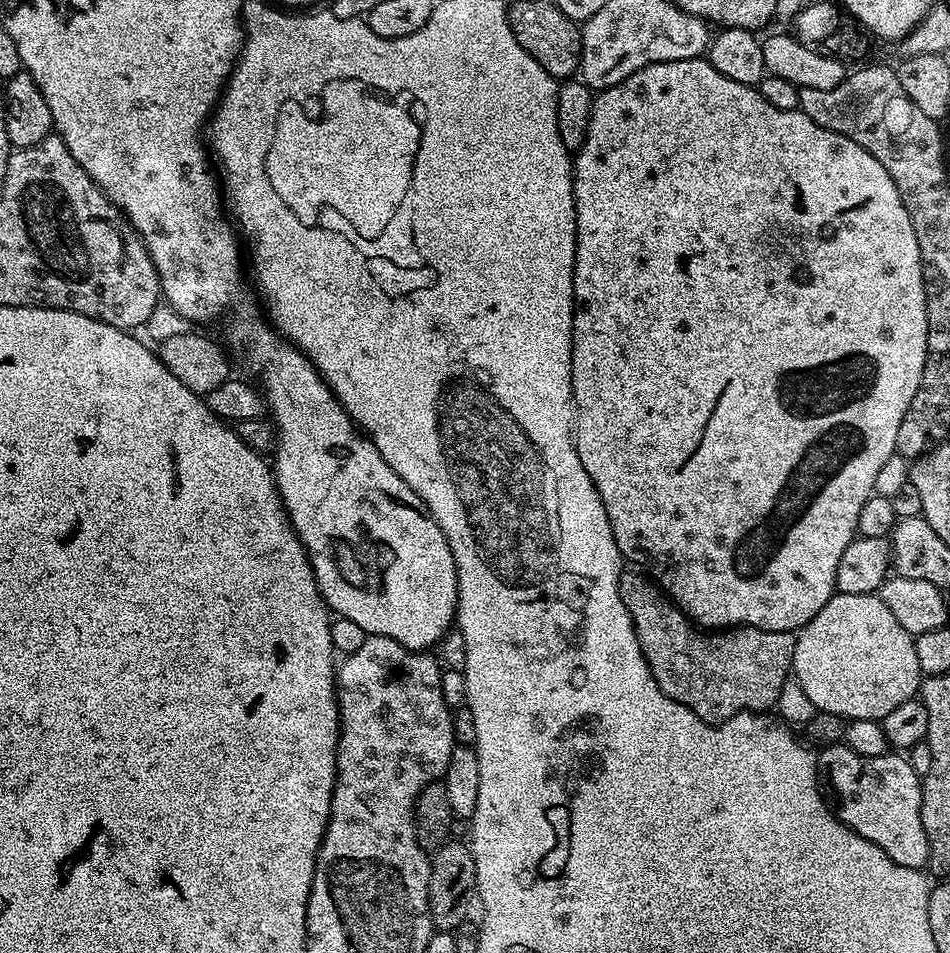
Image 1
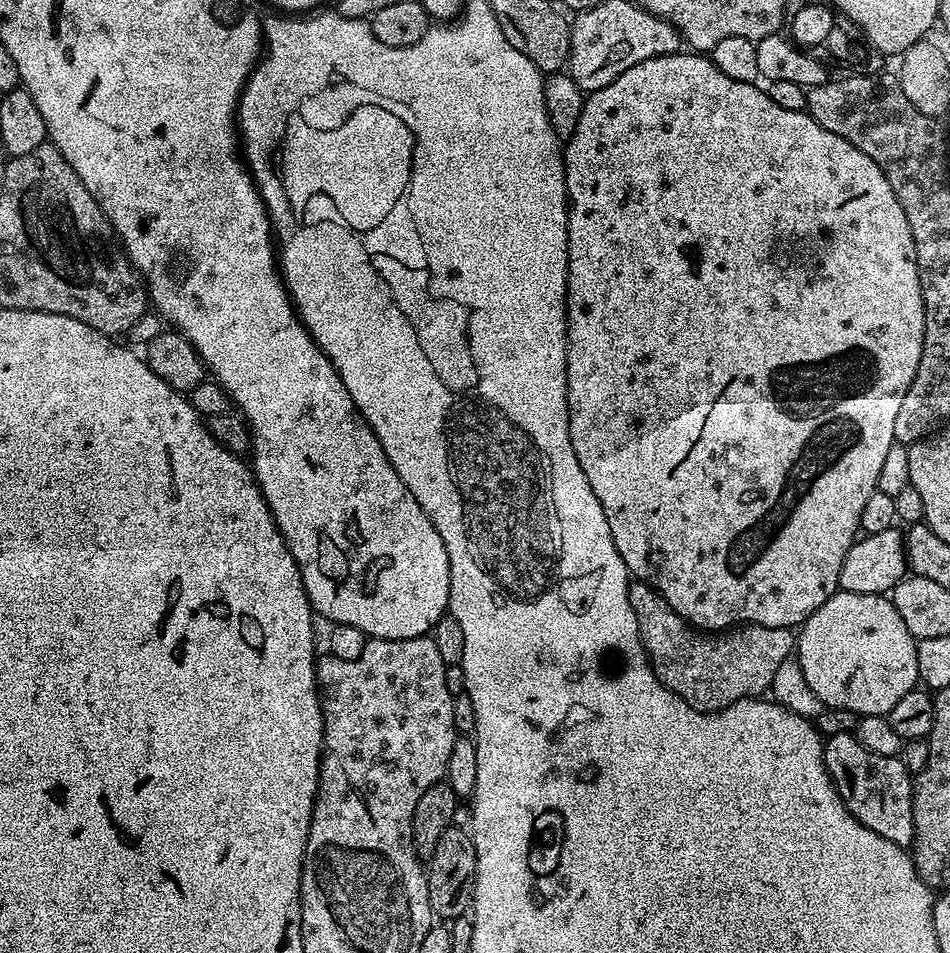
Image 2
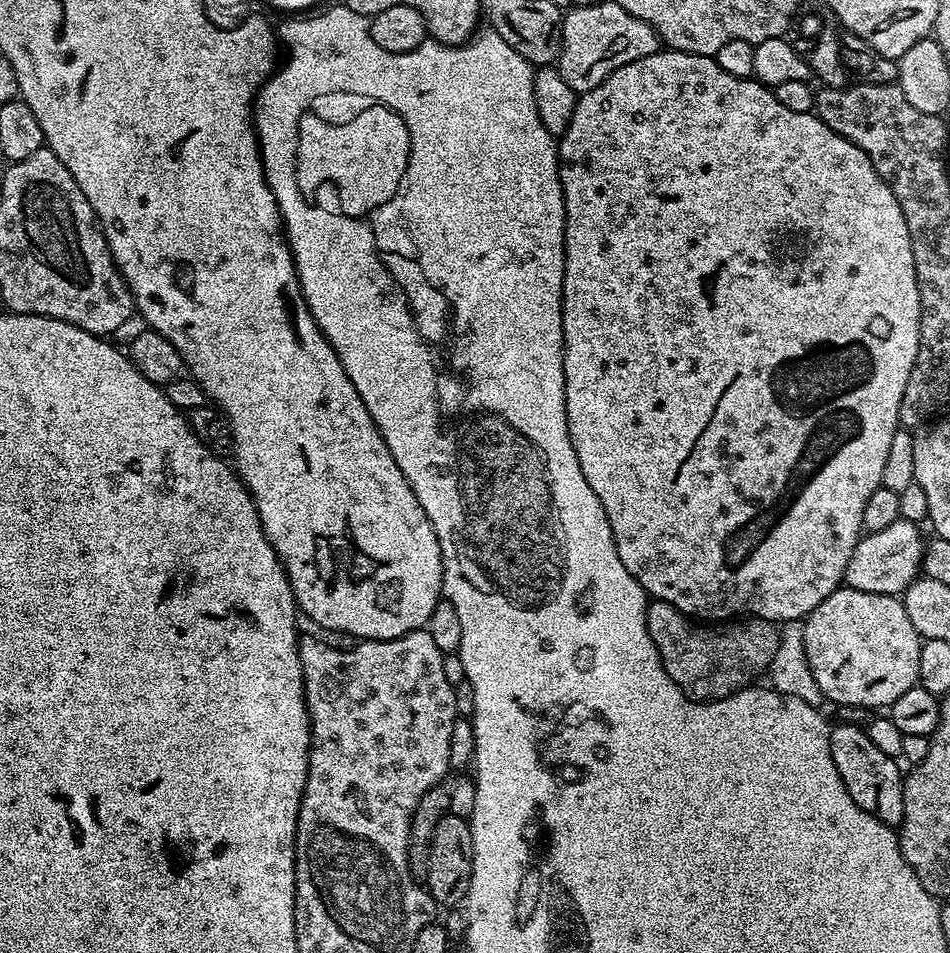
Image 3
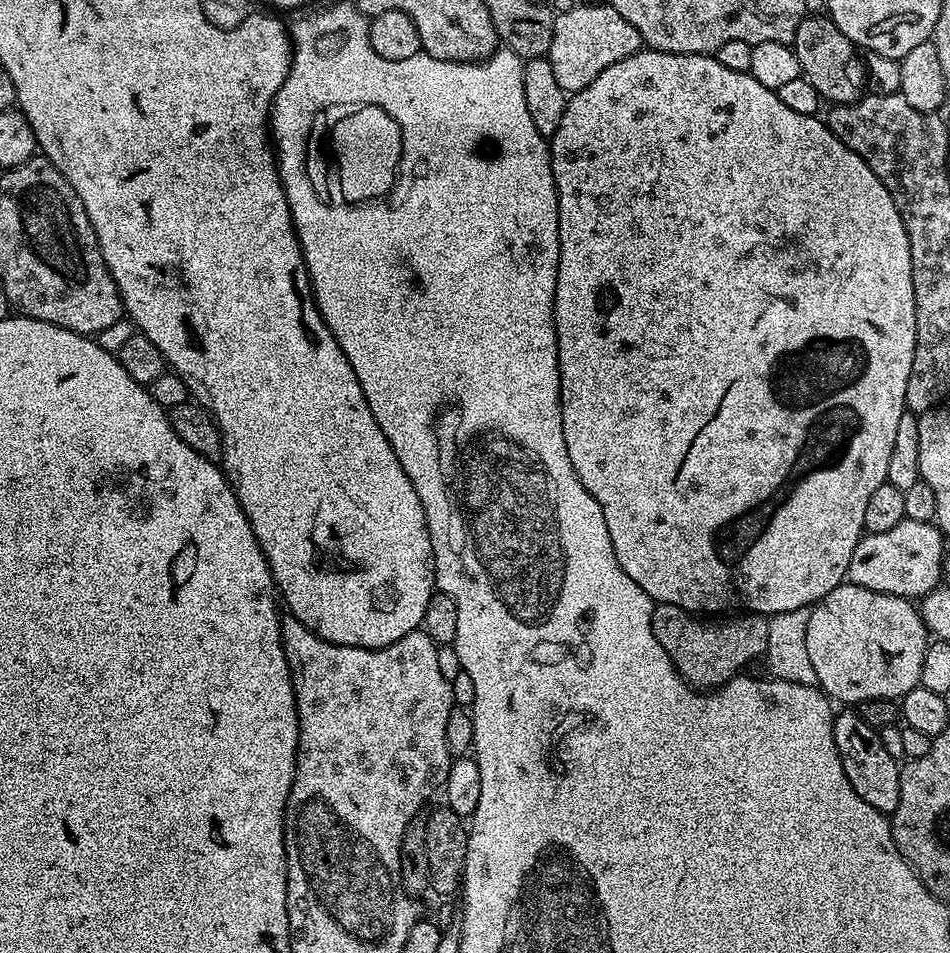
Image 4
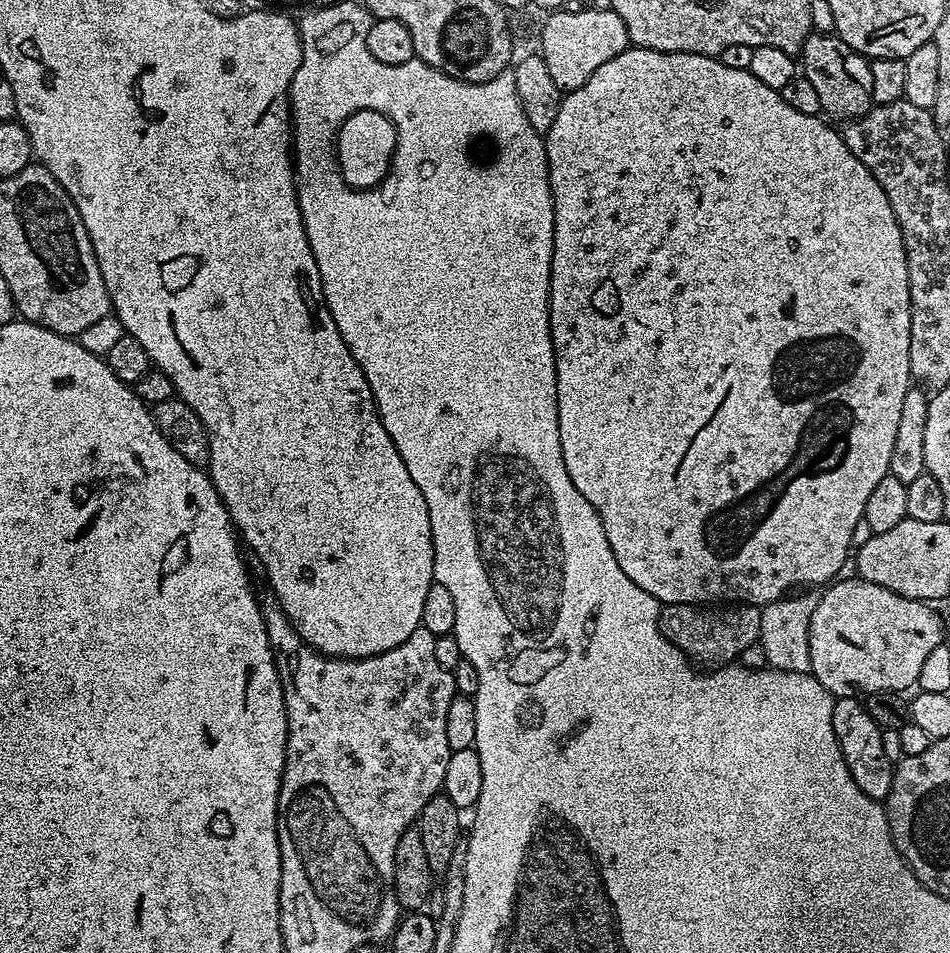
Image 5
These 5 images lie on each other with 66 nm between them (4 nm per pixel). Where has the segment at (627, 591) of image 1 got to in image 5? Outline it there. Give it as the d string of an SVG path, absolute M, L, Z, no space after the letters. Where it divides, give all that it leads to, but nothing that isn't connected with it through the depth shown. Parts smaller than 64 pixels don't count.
M666 604L660 609L660 633L665 636L685 656L691 658L700 666L727 666L760 639L759 626L762 618L761 609L755 604L740 604L739 606L697 606L695 604Z

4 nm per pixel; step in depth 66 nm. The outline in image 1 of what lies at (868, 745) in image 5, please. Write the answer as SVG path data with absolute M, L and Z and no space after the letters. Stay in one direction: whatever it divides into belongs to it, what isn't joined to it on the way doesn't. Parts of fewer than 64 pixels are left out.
M841 742L831 744L829 748L819 749L818 771L830 796L832 791L831 799L834 801L836 817L846 827L854 830L862 838L874 842L874 846L886 850L886 854L890 854L890 858L894 858L894 862L898 862L900 866L923 869L927 865L930 846L926 830L922 830L922 790L920 789L922 777L914 774L907 758L900 754L862 758L862 754L854 754L854 750L850 750L847 744Z

